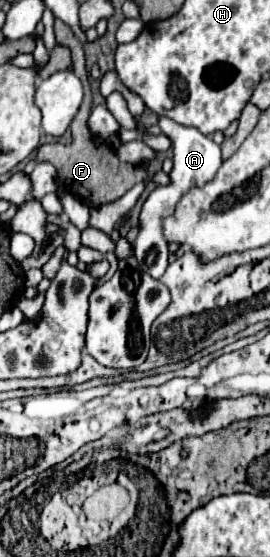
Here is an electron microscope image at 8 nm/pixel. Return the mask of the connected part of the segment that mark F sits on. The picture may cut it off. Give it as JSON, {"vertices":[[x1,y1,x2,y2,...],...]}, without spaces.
{"vertices":[[56,20,54,32,56,32,56,42,64,44,64,46,68,46,72,50,72,70,74,70,74,74,84,84,84,102,82,102,82,106,80,106,80,110,74,116,74,122,70,126,70,130,72,130,72,144,70,146,64,146,60,142,42,144,38,148,38,152,36,152,36,162,50,162,50,164,54,164,56,170,58,170,60,184,64,186,64,190,80,196,90,206,102,206,102,204,108,204,108,202,114,202,114,200,122,198,134,184,142,182,148,176,148,172,142,166,122,162,104,142,100,142,96,136,90,134,86,120,88,120,90,108,92,108,92,94,90,94,88,72,86,72,86,66,84,66,82,44,80,44,80,40,72,34,72,30,62,20]]}

